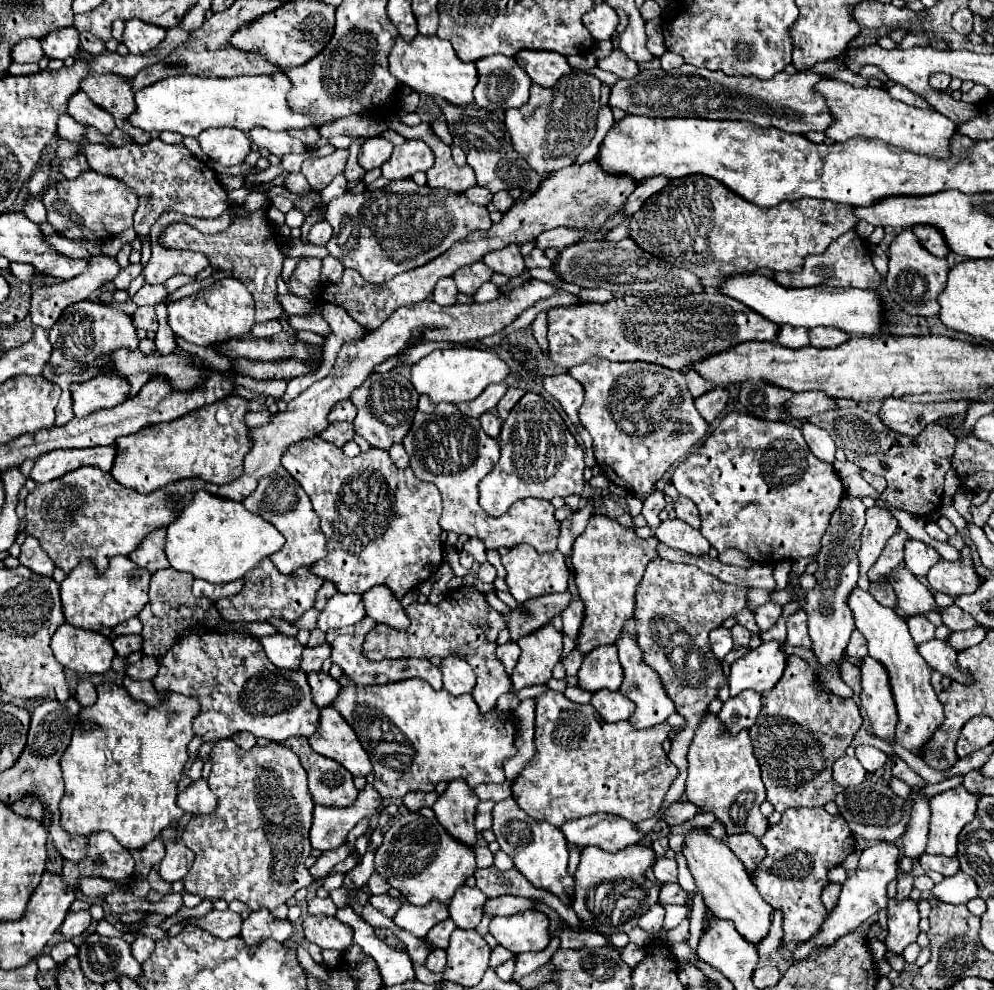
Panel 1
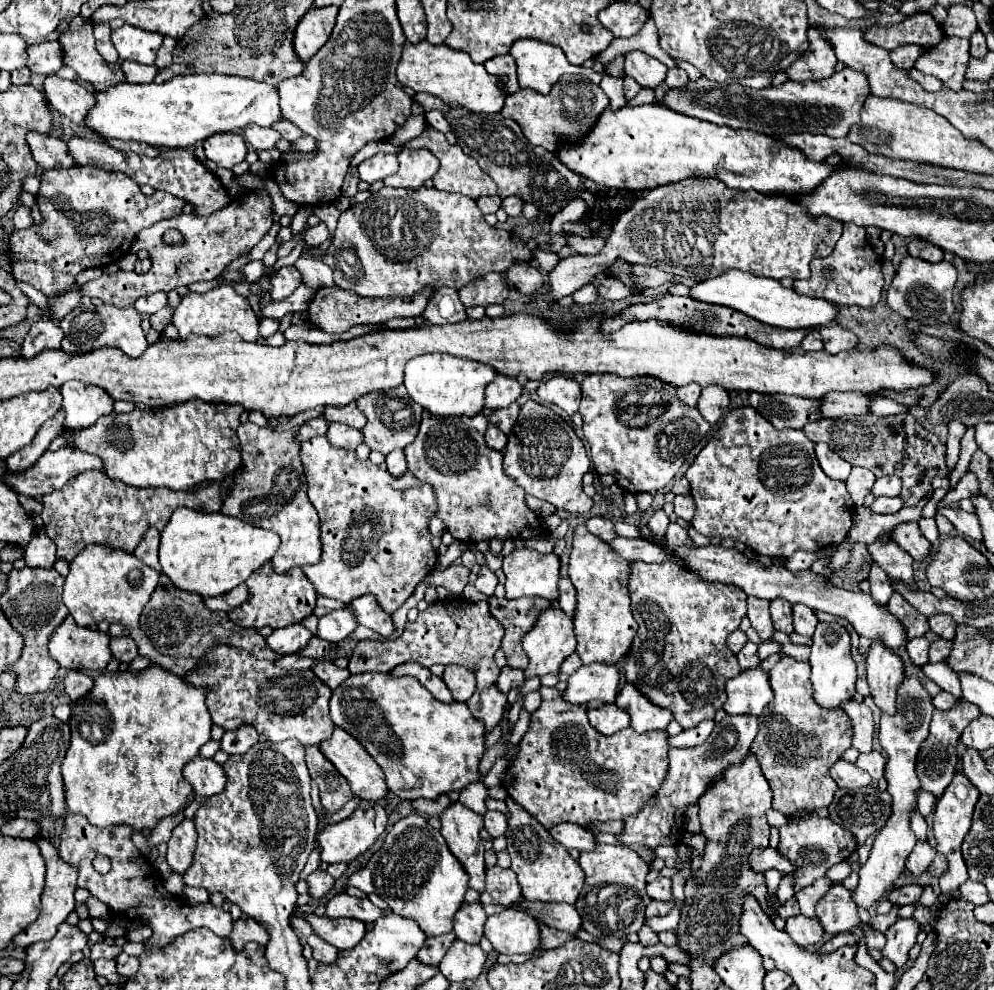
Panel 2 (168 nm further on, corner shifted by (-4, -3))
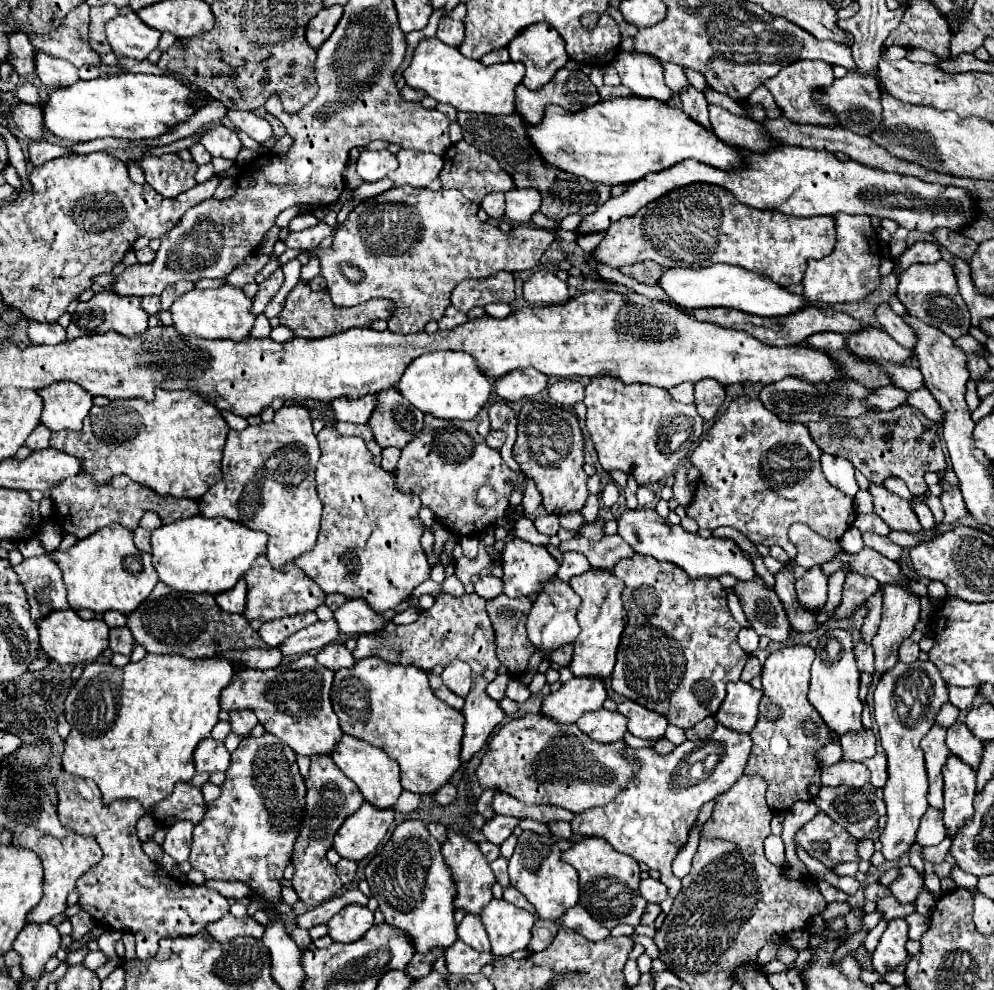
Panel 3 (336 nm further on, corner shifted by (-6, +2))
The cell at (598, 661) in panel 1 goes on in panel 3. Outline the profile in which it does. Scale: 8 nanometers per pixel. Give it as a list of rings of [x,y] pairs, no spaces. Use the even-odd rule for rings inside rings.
[[[572,678],[562,684],[558,692],[552,692],[542,702],[542,716],[552,718],[556,724],[572,724],[588,710],[600,710],[606,700],[606,688],[602,680]]]

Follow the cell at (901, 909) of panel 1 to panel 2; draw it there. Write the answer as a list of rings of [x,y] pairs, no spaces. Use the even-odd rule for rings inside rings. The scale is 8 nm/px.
[[[912,917],[898,919],[886,931],[886,947],[882,949],[882,955],[896,963],[896,967],[904,967],[908,961],[908,951],[914,947],[918,933],[920,925]]]

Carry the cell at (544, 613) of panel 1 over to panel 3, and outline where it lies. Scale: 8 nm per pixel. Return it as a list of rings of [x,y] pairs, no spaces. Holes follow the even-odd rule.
[[[504,594],[496,596],[494,600],[486,602],[486,612],[492,620],[492,628],[494,628],[494,638],[496,638],[496,656],[500,658],[500,662],[508,668],[508,674],[512,678],[518,678],[518,674],[524,674],[528,668],[528,660],[534,654],[534,646],[528,640],[526,634],[526,618],[530,612],[532,600],[522,596],[522,598],[508,598]]]

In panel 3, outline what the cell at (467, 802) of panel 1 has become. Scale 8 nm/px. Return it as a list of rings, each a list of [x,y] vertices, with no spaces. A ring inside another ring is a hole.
[[[448,830],[448,842],[442,846],[444,862],[448,864],[448,870],[452,872],[452,880],[456,884],[456,896],[454,896],[454,908],[462,910],[466,914],[480,914],[480,910],[492,900],[492,884],[494,872],[490,870],[490,864],[484,856],[480,856],[480,850],[476,848],[476,842],[466,838],[464,834],[458,834],[454,830]]]

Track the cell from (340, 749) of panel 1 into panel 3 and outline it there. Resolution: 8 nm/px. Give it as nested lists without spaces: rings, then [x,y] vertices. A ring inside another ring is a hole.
[[[344,734],[340,740],[340,746],[336,746],[336,752],[332,752],[332,760],[358,786],[358,790],[362,792],[366,802],[370,802],[374,808],[392,808],[396,804],[396,800],[402,792],[400,768],[398,768],[396,760],[392,760],[390,756],[384,754],[382,748],[364,744],[362,740],[356,740],[356,738]]]

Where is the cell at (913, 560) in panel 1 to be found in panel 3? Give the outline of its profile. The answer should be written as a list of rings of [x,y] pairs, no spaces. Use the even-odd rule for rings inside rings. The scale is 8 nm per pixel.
[[[870,482],[868,492],[872,494],[874,514],[878,514],[892,530],[904,530],[904,532],[922,530],[908,500],[902,500],[900,496],[888,492],[882,484],[874,484],[874,482]]]

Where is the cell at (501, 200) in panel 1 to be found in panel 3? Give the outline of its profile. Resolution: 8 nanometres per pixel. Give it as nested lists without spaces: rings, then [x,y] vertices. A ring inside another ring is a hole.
[[[514,188],[506,194],[506,218],[516,224],[528,224],[532,214],[540,208],[540,192],[532,188]]]

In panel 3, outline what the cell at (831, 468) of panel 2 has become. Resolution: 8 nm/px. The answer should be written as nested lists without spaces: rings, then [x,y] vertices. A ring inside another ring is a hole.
[[[824,452],[822,454],[822,470],[824,470],[826,480],[834,488],[838,488],[840,492],[844,492],[844,494],[854,498],[856,492],[860,490],[858,484],[856,484],[856,478],[854,478],[854,468],[852,468],[852,464],[848,460]]]

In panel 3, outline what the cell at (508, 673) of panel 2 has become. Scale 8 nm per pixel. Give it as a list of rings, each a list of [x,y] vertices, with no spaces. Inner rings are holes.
[[[500,674],[500,676],[496,676],[490,684],[488,684],[488,688],[486,688],[486,694],[490,696],[490,698],[494,698],[494,700],[502,700],[504,698],[504,690],[506,690],[506,684],[508,684],[508,674]]]

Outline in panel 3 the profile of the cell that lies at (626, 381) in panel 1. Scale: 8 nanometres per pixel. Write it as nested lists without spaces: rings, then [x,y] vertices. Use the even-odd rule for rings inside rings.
[[[596,378],[590,380],[586,386],[586,428],[590,432],[590,438],[594,442],[594,448],[598,452],[598,460],[606,472],[620,470],[632,476],[638,486],[648,486],[654,484],[662,478],[668,478],[676,472],[676,468],[692,456],[696,446],[700,444],[702,438],[702,426],[704,422],[700,420],[694,404],[680,404],[674,402],[666,390],[656,388],[656,386],[624,386],[618,380],[604,380]]]

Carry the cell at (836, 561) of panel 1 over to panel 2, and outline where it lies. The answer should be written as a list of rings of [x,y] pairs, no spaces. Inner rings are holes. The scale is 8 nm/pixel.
[[[820,621],[816,625],[814,637],[812,637],[812,655],[810,655],[810,667],[812,667],[812,689],[814,699],[822,707],[838,707],[840,703],[852,699],[854,695],[854,683],[856,683],[856,663],[850,657],[850,633],[840,623],[824,623]]]

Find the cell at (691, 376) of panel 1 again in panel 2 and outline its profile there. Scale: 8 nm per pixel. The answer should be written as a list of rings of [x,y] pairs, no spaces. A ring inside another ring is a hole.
[[[690,383],[690,385],[686,385],[686,387],[678,387],[678,397],[680,397],[680,401],[682,403],[686,403],[686,405],[696,405],[696,401],[698,401],[698,397],[700,397],[700,387],[696,385],[696,383]]]

